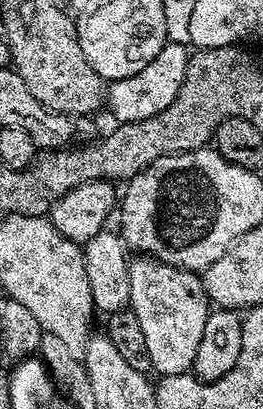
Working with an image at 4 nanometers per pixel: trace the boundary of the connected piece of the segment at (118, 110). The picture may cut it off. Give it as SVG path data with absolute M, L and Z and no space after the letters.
M168 42L161 48L161 52L157 52L157 56L153 56L153 60L145 64L145 68L141 68L141 72L133 72L133 76L111 82L105 90L105 106L111 109L112 116L116 118L114 121L119 124L140 122L165 112L165 108L177 100L177 92L181 92L188 57L187 46Z

